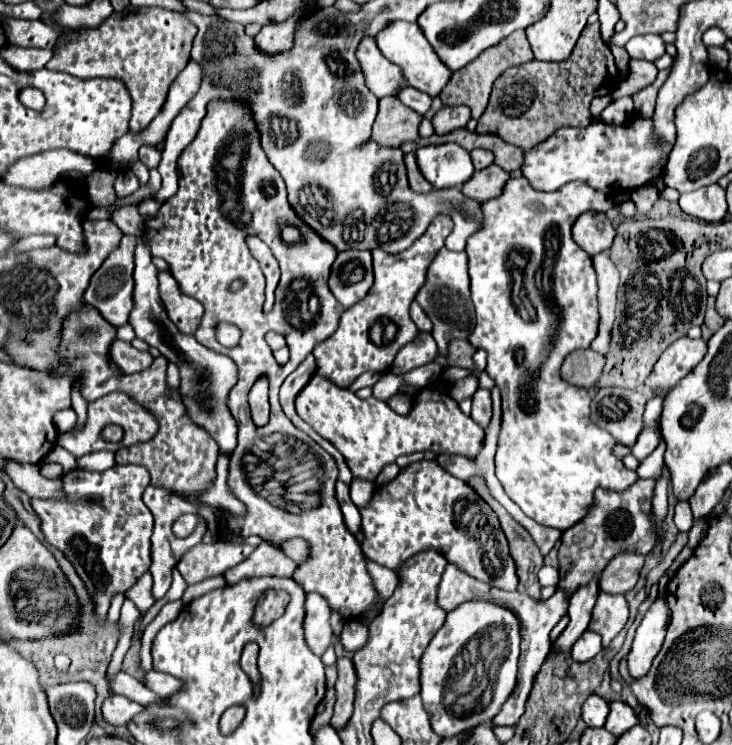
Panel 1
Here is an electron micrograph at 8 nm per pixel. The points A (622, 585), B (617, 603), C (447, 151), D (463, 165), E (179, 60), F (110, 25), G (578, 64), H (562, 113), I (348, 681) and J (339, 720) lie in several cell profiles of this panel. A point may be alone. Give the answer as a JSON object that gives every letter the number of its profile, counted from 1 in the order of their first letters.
{"A":1,"B":2,"C":3,"D":3,"E":4,"F":4,"G":5,"H":5,"I":6,"J":6}

